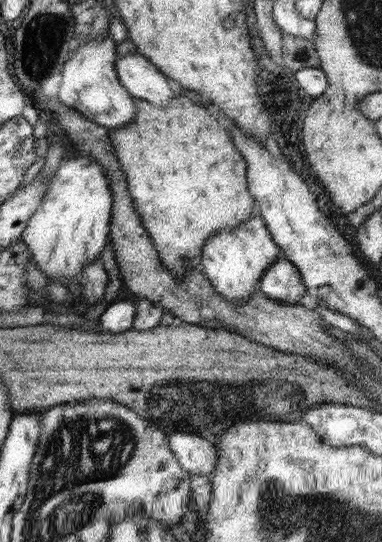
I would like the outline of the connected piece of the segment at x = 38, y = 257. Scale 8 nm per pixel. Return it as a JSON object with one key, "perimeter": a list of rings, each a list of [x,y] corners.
{"perimeter":[[[80,156],[63,161],[57,168],[40,209],[29,219],[21,237],[31,251],[32,260],[50,282],[53,282],[51,276],[77,278],[85,265],[99,259],[105,247],[109,247],[112,204],[109,179],[95,160]]]}

